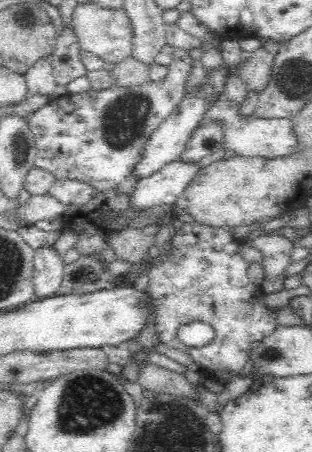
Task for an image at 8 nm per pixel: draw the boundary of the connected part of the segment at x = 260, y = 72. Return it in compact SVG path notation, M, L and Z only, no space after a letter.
M262 47L254 50L254 54L247 58L247 63L240 70L238 77L244 81L249 92L260 95L264 88L270 84L274 60L275 55L264 50Z

